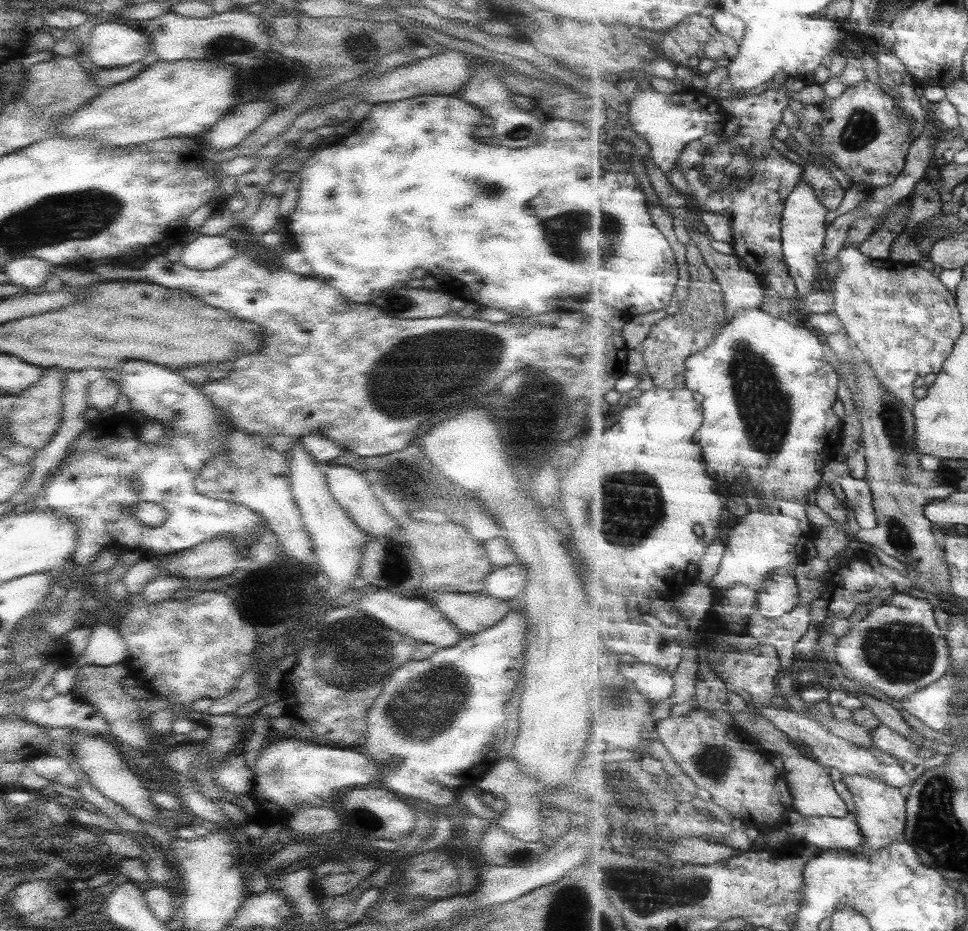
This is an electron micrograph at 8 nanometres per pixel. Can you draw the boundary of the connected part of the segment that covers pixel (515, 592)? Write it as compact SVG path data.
M513 561L511 564L493 568L489 571L484 580L484 590L477 593L504 601L511 598L520 598L524 591L527 577L524 564L519 561Z

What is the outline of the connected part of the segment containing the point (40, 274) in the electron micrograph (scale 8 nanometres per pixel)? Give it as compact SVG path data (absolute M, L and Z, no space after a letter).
M25 256L9 259L1 271L10 284L21 286L27 292L34 292L42 288L45 280L55 272L55 267L48 260Z

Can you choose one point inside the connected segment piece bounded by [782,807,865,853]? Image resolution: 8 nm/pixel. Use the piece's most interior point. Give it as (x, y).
(827, 833)

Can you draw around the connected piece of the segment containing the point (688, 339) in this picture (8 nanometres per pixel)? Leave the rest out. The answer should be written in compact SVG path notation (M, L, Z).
M706 268L691 272L686 304L680 306L674 315L662 318L653 328L649 337L638 346L647 368L648 377L659 388L685 389L685 363L715 342L721 329L728 325L728 310L725 306L724 290L716 276Z

